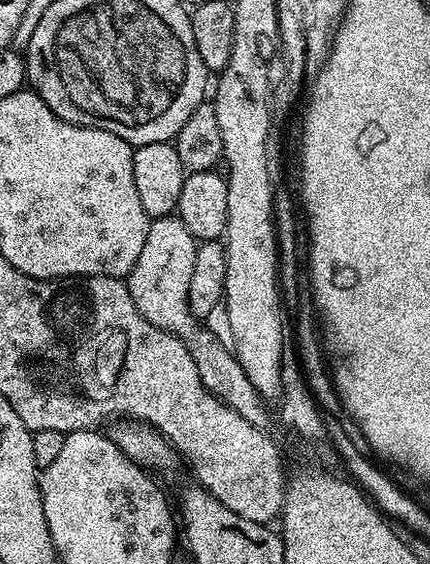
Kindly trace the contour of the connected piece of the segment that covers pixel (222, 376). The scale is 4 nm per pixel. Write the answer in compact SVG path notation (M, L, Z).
M178 216L154 219L148 225L145 244L137 264L133 264L131 273L125 281L127 291L141 316L149 320L151 326L161 328L169 334L175 334L187 345L197 372L203 377L203 385L214 394L223 405L228 406L237 416L245 420L259 418L259 401L261 396L245 376L241 364L232 353L222 346L207 330L198 326L196 315L189 308L189 280L193 280L197 239L191 235L189 228Z

